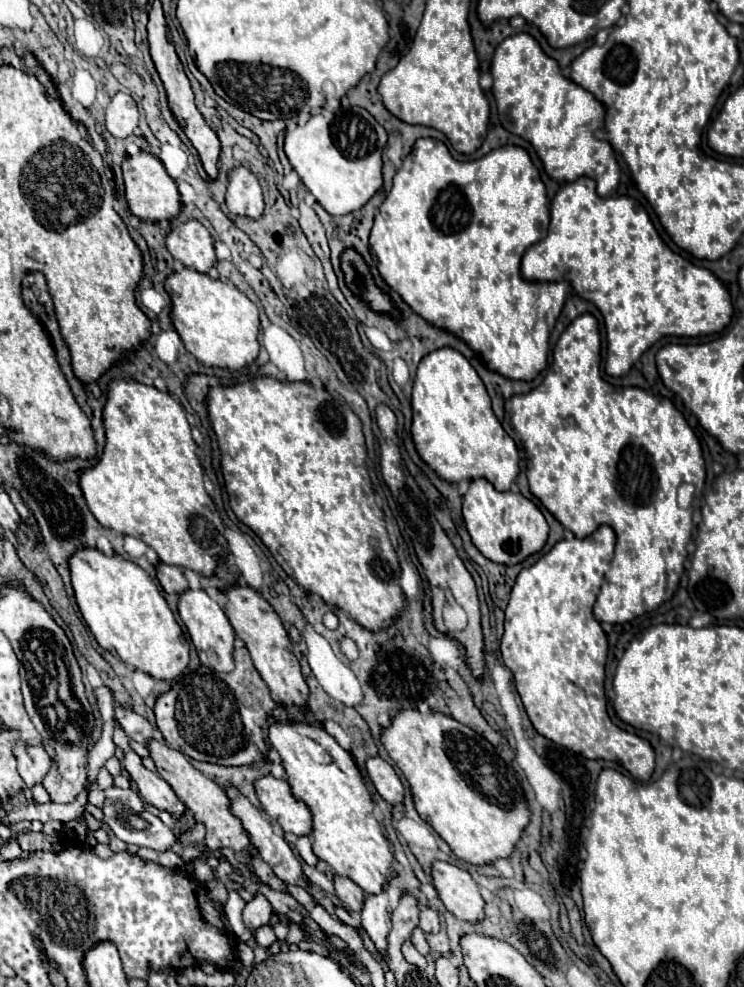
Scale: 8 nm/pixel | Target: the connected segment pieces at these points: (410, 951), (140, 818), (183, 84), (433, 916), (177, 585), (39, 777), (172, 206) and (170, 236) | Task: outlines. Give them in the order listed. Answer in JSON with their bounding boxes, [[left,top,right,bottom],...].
[[403,941,427,969],[103,805,177,851],[147,1,221,179],[419,907,439,933],[155,563,187,593],[13,743,53,787],[123,153,181,221],[165,219,217,273]]

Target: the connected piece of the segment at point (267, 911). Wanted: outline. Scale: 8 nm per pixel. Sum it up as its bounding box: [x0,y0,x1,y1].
[243,895,271,931]

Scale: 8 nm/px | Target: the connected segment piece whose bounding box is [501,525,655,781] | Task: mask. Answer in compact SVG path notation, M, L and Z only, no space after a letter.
M603 525L585 539L559 541L533 567L523 569L513 585L509 605L505 609L505 633L501 639L501 657L513 673L515 689L537 733L549 741L577 753L585 759L603 759L621 763L637 781L649 781L655 767L655 751L649 741L627 733L611 723L605 709L605 659L607 637L593 617L593 603L603 585L605 569L613 557L615 533Z

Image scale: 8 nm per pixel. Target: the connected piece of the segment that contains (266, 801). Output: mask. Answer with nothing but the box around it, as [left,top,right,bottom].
[255,775,311,837]

